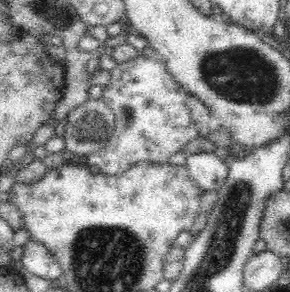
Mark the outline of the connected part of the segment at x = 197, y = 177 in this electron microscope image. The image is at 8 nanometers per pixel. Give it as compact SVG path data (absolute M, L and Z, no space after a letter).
M214 152L191 153L186 155L189 177L207 191L223 187L228 176L228 167Z

